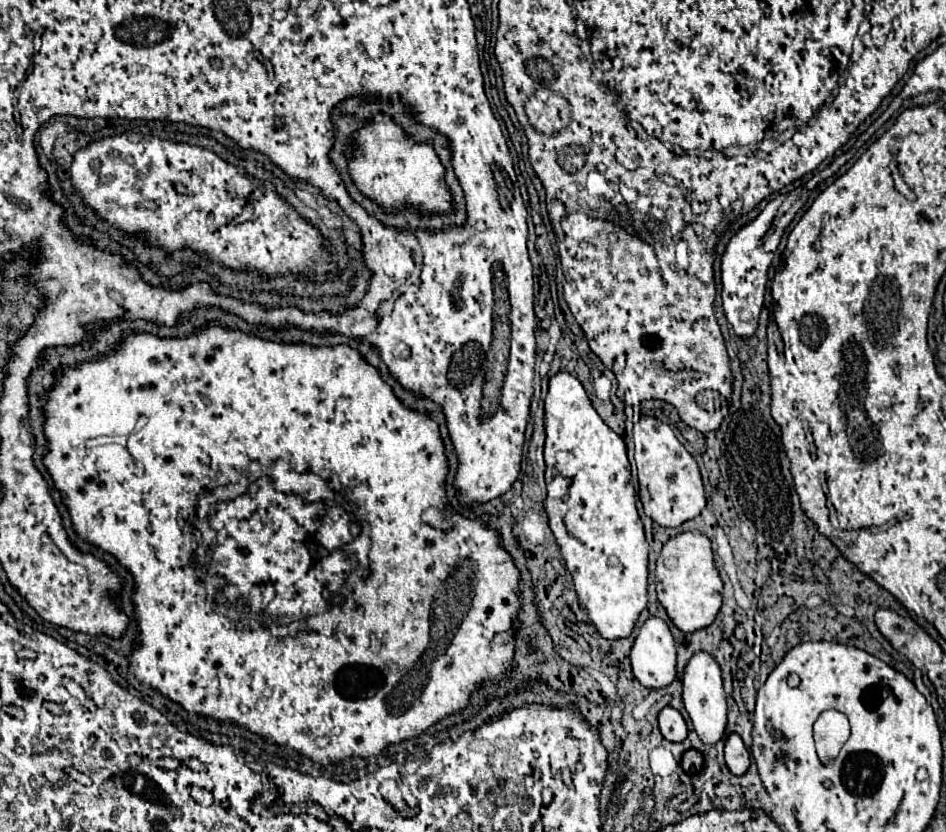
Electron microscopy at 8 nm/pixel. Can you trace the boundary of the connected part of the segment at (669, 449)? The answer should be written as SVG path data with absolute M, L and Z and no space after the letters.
M642 418L634 424L634 460L638 466L640 502L646 516L664 528L676 528L686 520L696 518L706 506L704 486L696 460L680 444L672 428L658 418Z

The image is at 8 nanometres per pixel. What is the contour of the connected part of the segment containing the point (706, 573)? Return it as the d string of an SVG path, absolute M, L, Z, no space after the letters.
M684 532L664 544L656 560L656 594L682 632L696 632L714 622L722 604L722 578L714 566L710 540L704 534Z

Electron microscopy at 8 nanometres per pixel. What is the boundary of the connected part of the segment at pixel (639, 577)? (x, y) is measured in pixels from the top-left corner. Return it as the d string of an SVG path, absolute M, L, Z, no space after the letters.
M558 372L550 378L550 390L544 400L546 410L546 512L550 528L572 574L580 604L586 608L590 620L602 638L618 640L628 638L640 612L648 602L648 542L644 526L636 510L636 491L632 484L630 464L626 458L624 440L612 432L598 412L592 408L582 384L566 374Z

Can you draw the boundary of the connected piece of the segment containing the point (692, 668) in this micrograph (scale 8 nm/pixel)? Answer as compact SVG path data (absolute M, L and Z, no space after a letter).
M706 652L694 654L686 666L682 684L684 684L684 694L682 694L684 706L686 706L686 712L690 714L696 734L704 744L710 744L710 746L716 744L718 740L722 740L726 730L726 698L724 698L720 668L714 662L714 658Z

